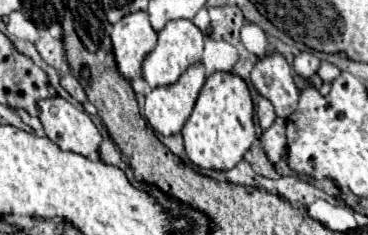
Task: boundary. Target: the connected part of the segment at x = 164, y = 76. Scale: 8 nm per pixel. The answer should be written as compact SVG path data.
M172 20L158 32L156 48L144 58L142 62L142 78L148 82L150 88L172 84L180 78L180 74L194 62L202 58L204 48L204 32L196 28L190 20Z

